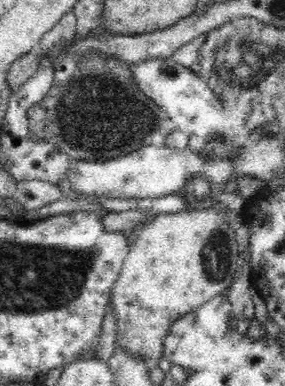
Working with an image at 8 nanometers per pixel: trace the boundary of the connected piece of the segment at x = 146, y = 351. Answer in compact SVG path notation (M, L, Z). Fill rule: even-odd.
M202 208L155 214L143 224L143 228L138 230L136 241L130 246L130 253L123 261L118 279L110 289L112 311L117 321L114 345L134 356L134 359L146 363L155 359L158 362L164 359L165 339L175 321L219 293L226 294L238 276L236 271L242 267L243 260L235 229L230 228L229 216L216 208Z

